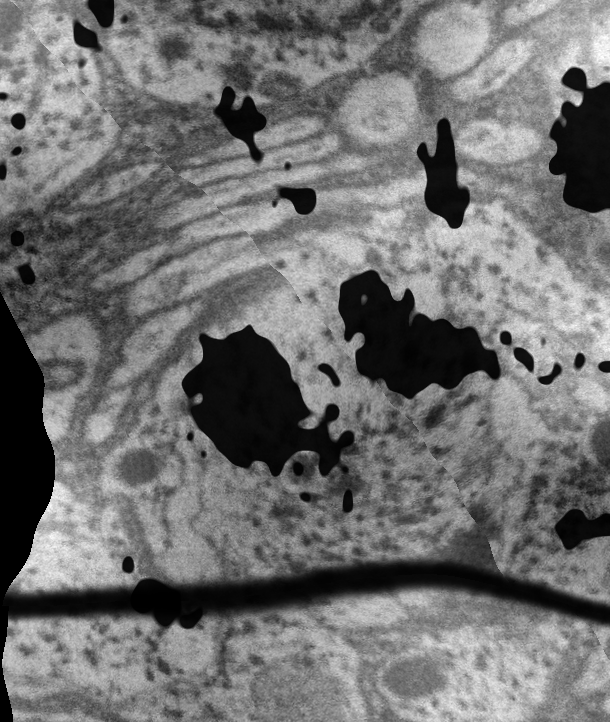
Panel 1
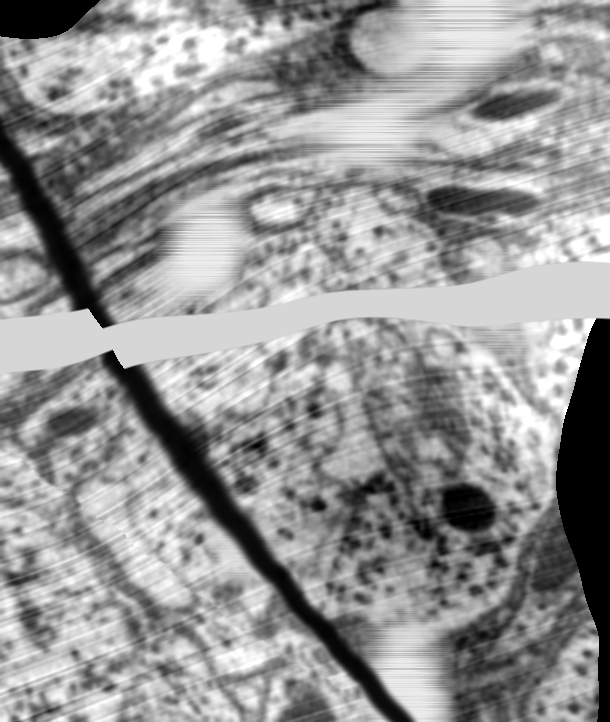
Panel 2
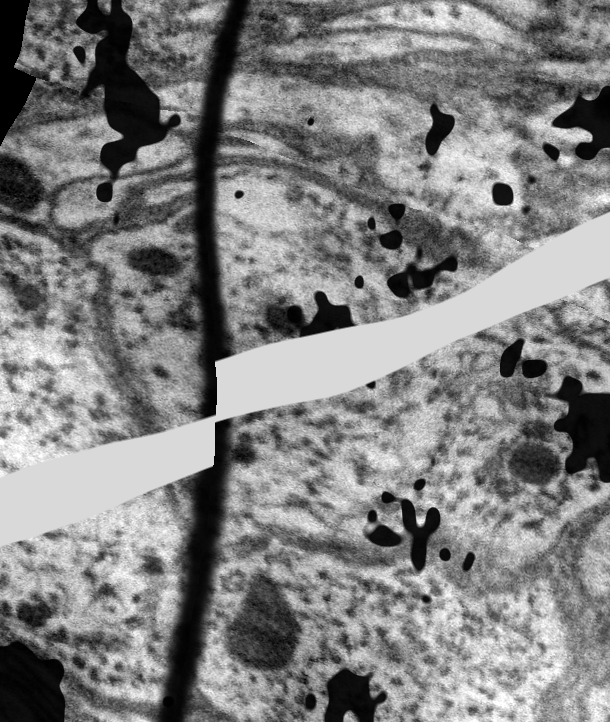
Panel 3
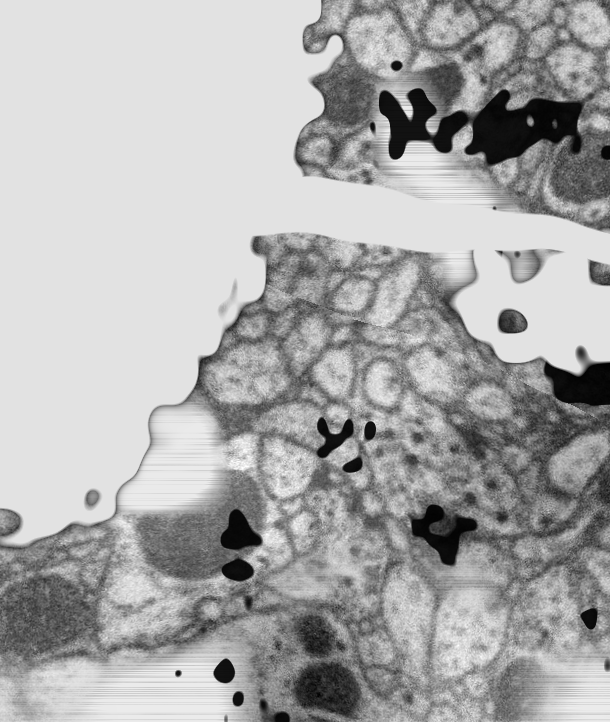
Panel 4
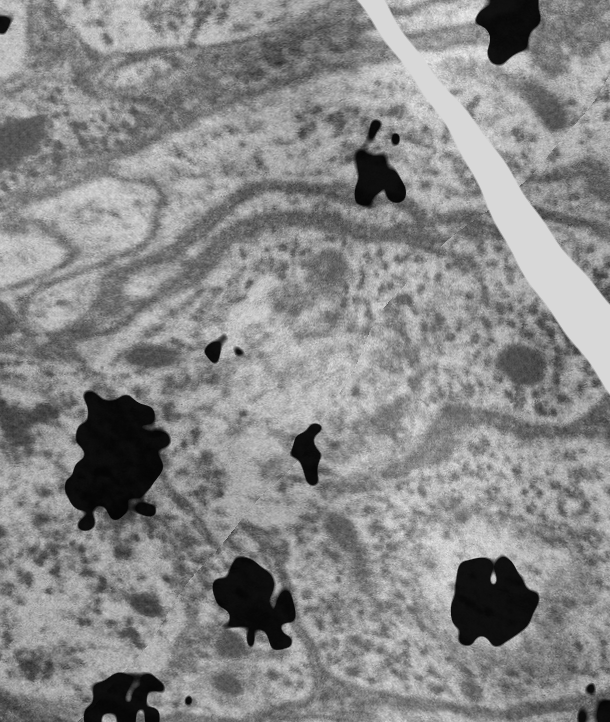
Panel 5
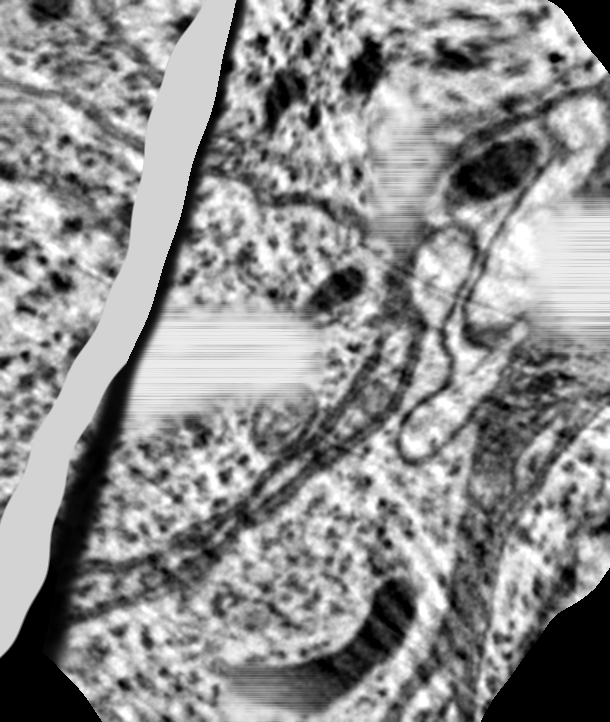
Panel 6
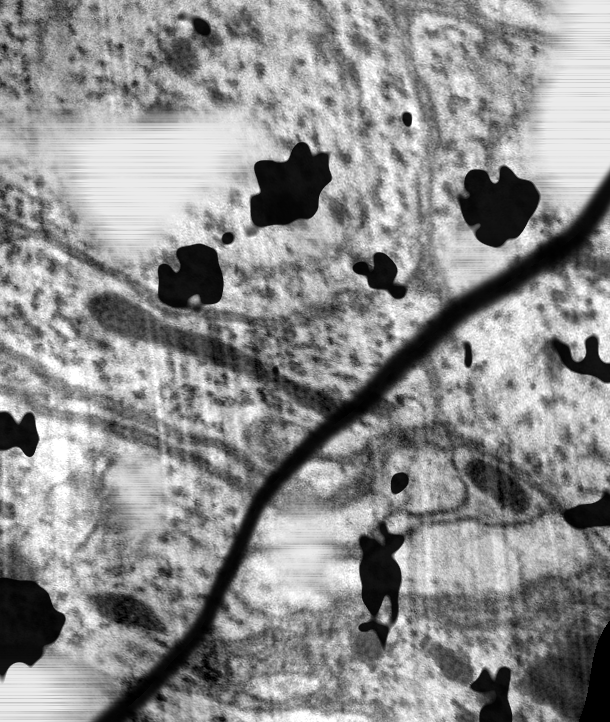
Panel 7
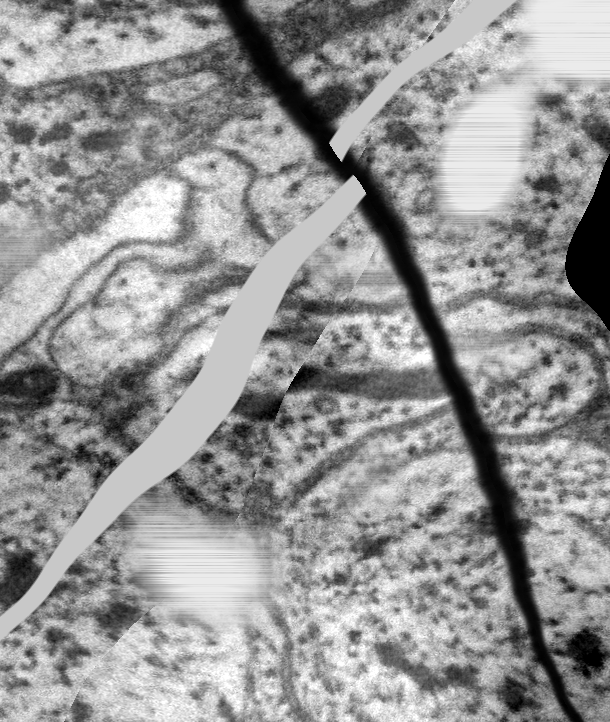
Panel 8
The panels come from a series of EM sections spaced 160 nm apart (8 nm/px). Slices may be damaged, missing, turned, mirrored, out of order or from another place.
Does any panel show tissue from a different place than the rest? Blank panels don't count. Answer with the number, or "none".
4

